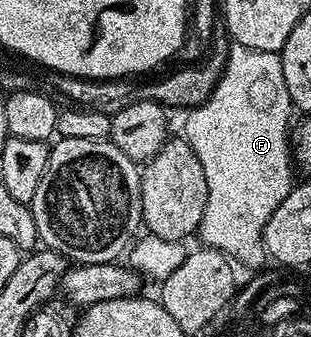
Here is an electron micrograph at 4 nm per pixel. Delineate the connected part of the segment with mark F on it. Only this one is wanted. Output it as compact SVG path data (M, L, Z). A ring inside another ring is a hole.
M232 42L231 50L227 53L227 67L219 78L219 83L201 106L192 107L186 112L187 120L183 123L182 134L193 153L197 153L201 169L223 171L223 179L231 179L231 195L251 195L251 207L255 207L255 215L267 215L267 203L277 209L275 203L281 205L293 188L291 111L293 112L293 104L285 85L282 58L273 51L258 51Z

